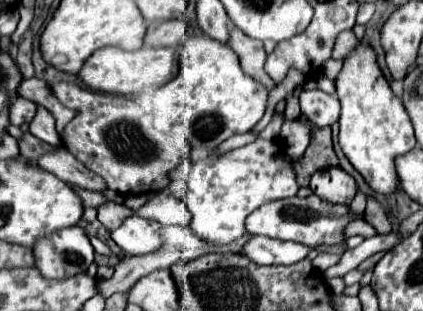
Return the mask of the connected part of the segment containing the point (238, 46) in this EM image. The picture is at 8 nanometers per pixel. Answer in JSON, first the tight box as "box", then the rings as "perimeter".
{"box":[230,27,276,91],"perimeter":[[[232,27],[230,29],[230,47],[238,55],[244,73],[248,73],[250,77],[254,77],[268,91],[272,91],[276,87],[276,83],[264,71],[266,51],[264,51],[262,41],[254,41],[254,39],[246,37],[242,31],[238,31],[236,27]]]}

